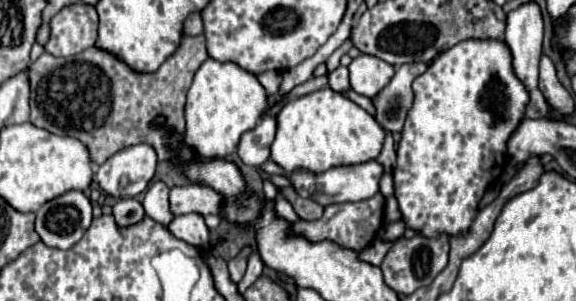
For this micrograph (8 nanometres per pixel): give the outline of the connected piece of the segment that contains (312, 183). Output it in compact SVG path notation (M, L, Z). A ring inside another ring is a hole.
M269 159L267 163L263 163L261 167L263 167L267 173L271 173L271 175L285 175L285 177L291 181L293 189L295 189L301 197L313 199L313 201L317 201L317 203L323 205L323 207L333 205L333 203L361 201L361 199L373 197L373 195L377 193L377 189L379 189L379 179L381 179L381 175L383 175L383 167L381 167L377 161L367 161L367 163L359 163L359 165L351 165L351 167L333 167L333 169L325 171L325 173L319 173L319 175L315 175L315 173L311 173L311 171L303 171L303 169L287 173L287 171L283 171L283 169L281 169L275 161L271 161L271 159Z

